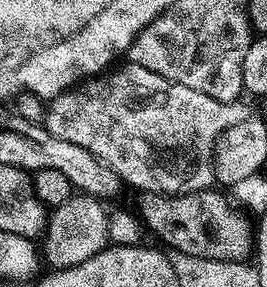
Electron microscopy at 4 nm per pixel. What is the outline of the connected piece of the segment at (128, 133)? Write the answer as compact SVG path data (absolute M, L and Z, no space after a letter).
M124 62L121 68L113 67L99 76L77 84L75 88L68 89L61 96L55 96L47 105L43 125L50 130L50 134L54 134L54 138L66 138L66 142L74 142L74 146L82 146L82 150L90 150L90 154L94 154L94 158L98 158L103 164L110 166L110 170L117 172L127 187L129 184L132 188L140 188L141 193L158 192L165 196L185 196L191 192L202 192L213 187L216 180L214 163L216 144L220 141L220 135L226 130L230 130L235 124L240 124L248 119L249 109L244 109L242 105L243 103L240 102L231 104L218 102L218 98L210 98L210 94L202 94L202 90L190 90L190 86L182 86L178 82L162 78L162 74L154 74L154 70L146 70L146 66Z

